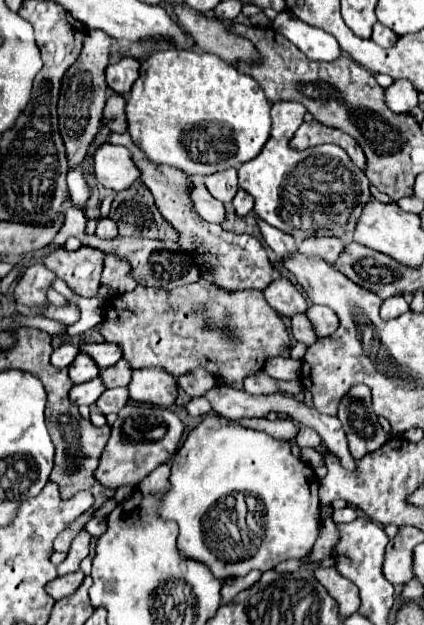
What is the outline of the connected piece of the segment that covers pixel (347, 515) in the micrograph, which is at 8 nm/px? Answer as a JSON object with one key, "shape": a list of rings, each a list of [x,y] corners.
{"shape":[[[346,506],[343,509],[334,510],[332,518],[335,523],[348,523],[357,518],[357,512],[355,509]]]}

